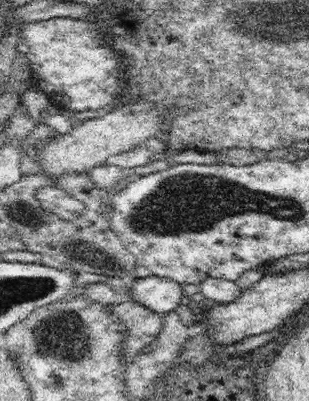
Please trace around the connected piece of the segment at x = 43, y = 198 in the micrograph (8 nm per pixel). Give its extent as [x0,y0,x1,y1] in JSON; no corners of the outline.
[34,186,84,222]

